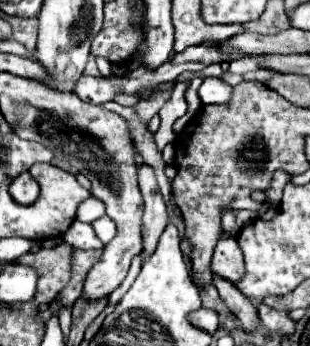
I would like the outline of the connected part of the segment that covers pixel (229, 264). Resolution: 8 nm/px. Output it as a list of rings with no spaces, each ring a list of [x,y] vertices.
[[[232,237],[220,239],[220,243],[216,245],[214,255],[212,255],[212,273],[232,279],[234,283],[244,279],[244,275],[246,275],[244,257],[242,257],[242,251],[240,251],[236,239],[232,239]]]

